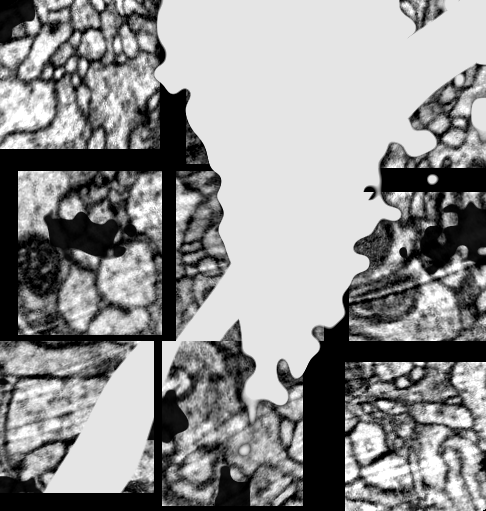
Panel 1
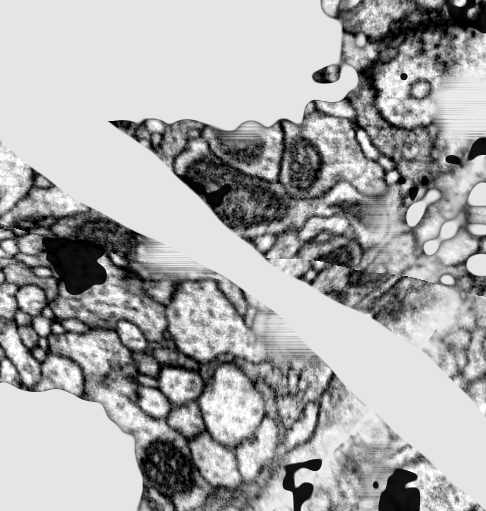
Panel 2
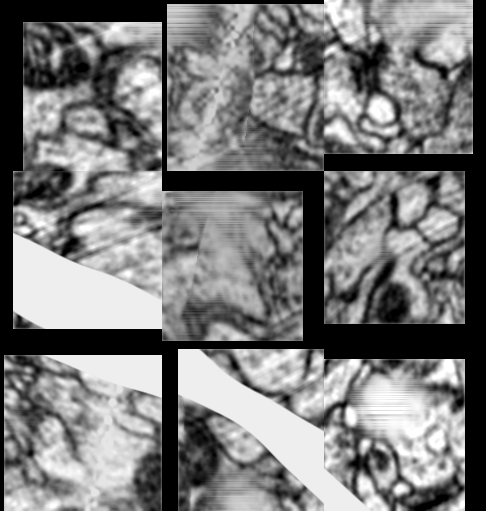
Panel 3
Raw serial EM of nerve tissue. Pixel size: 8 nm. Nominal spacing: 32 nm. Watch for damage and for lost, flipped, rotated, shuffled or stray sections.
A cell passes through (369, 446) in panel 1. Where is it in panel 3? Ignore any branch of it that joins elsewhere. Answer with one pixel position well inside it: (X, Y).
(414, 200)

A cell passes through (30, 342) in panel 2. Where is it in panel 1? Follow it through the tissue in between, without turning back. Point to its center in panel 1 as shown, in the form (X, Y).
(64, 52)

